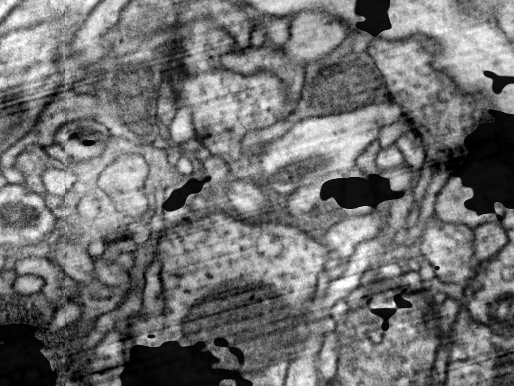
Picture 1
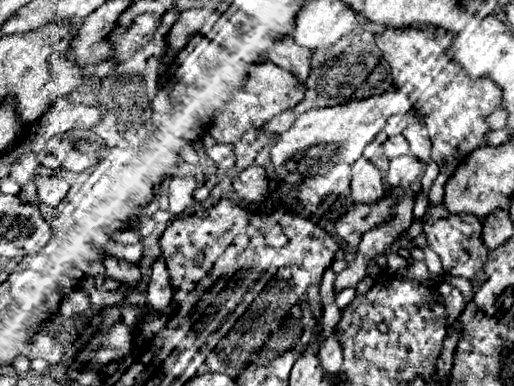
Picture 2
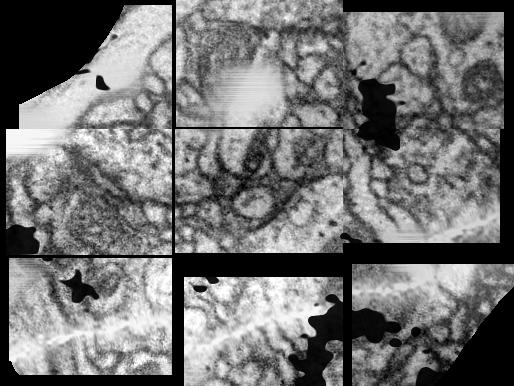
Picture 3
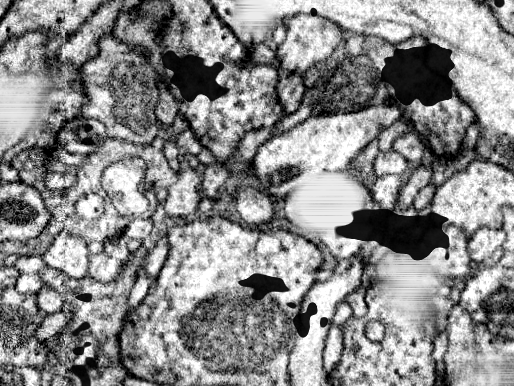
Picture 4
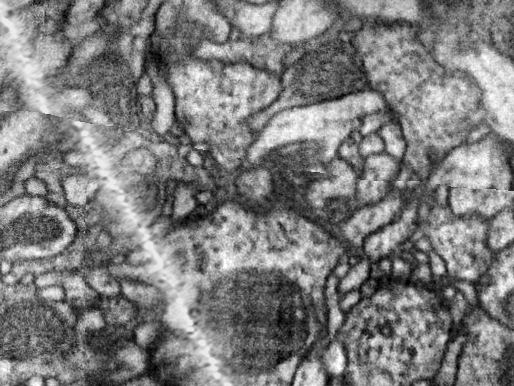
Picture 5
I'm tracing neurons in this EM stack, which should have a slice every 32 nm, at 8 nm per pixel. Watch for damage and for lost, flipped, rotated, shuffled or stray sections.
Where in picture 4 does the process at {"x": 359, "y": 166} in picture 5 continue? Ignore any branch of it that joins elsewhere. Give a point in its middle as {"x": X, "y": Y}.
{"x": 364, "y": 162}

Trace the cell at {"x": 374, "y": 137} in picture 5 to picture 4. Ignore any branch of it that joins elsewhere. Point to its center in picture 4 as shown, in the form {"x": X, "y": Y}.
{"x": 389, "y": 162}

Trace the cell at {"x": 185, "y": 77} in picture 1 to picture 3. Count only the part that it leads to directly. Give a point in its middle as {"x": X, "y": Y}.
{"x": 163, "y": 166}

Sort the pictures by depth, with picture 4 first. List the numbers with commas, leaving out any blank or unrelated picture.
4, 3, 1, 2, 5

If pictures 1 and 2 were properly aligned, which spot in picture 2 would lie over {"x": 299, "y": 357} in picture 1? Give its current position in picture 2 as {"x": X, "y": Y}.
{"x": 305, "y": 348}

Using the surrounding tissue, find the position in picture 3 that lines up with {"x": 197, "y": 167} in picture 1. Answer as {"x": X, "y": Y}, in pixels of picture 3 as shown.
{"x": 195, "y": 222}

